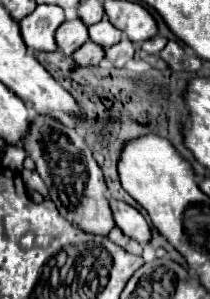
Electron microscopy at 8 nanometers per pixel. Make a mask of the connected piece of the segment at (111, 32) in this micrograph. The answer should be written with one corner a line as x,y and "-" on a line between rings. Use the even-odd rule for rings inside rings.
106,17
102,21
90,25
88,31
90,31
90,41
102,45
104,49
108,49
110,45
114,45
114,43
118,43
122,39
122,31
116,29

